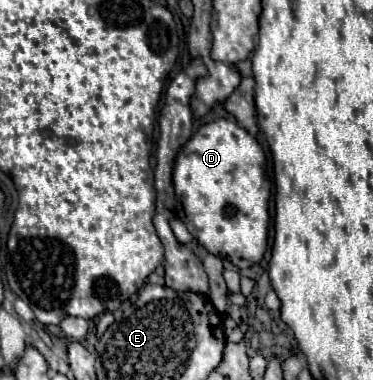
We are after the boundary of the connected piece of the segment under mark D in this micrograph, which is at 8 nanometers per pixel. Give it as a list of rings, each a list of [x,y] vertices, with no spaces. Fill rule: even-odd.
[[[217,119],[203,125],[191,141],[187,141],[185,149],[179,151],[173,169],[173,187],[175,195],[183,205],[183,223],[191,231],[191,235],[215,257],[231,263],[239,269],[239,265],[255,265],[263,259],[267,249],[267,225],[269,225],[269,195],[271,185],[263,171],[265,155],[255,137],[229,119]]]

